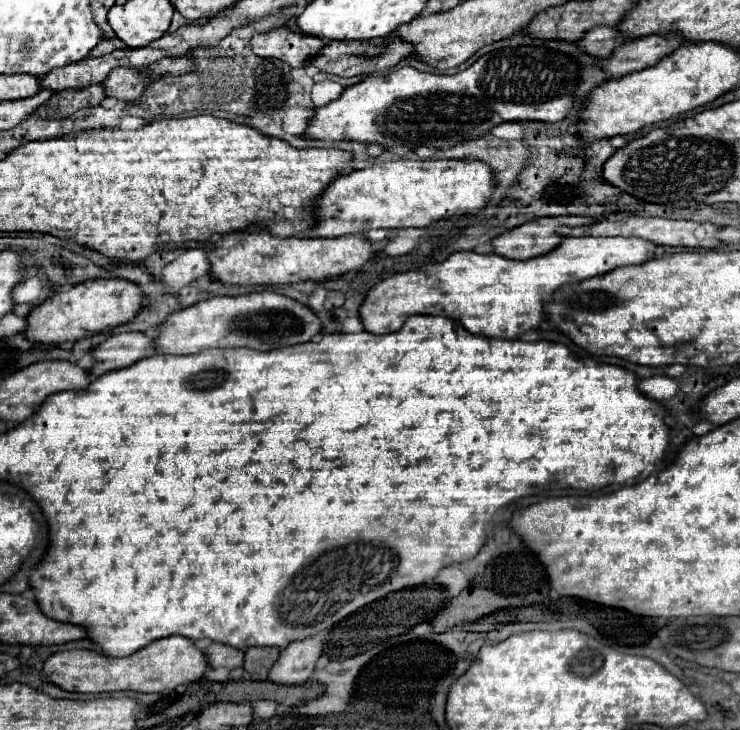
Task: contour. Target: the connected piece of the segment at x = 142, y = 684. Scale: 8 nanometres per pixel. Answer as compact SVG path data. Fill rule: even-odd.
M165 637L149 643L129 657L113 659L95 651L59 651L51 655L43 669L41 679L49 681L65 691L77 693L105 693L105 691L137 691L137 693L161 693L197 681L207 669L205 655L187 637Z

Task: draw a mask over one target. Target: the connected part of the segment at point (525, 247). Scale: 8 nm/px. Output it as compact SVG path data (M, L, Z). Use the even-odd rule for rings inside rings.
M541 217L535 221L527 221L495 237L491 241L493 253L503 255L507 259L531 259L545 255L563 241L563 237L555 233L557 227L557 217Z

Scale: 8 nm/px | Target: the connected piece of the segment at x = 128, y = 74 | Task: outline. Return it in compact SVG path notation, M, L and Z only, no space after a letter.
M119 67L107 75L107 79L103 81L103 89L107 97L119 99L119 101L135 101L137 97L143 95L147 83L151 83L151 79L141 77L139 69Z

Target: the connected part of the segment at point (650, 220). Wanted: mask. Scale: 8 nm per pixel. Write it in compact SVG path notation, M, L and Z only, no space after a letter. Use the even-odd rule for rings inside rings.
M631 215L627 219L621 221L597 221L593 225L589 225L587 235L595 235L595 237L613 237L613 235L621 235L621 237L639 237L639 239L647 239L647 241L655 241L655 245L669 245L669 247L701 247L701 249L717 249L721 243L715 239L715 233L719 231L719 227L711 225L711 223L695 223L695 221L671 221L671 219L661 219L661 217L639 217L639 215Z

